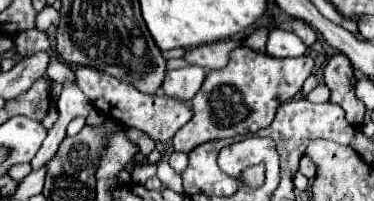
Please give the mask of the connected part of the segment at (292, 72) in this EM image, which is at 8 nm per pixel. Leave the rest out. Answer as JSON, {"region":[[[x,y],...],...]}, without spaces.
{"region":[[[246,46],[236,48],[230,54],[228,66],[222,70],[210,70],[202,88],[190,100],[194,118],[172,138],[174,150],[190,152],[194,146],[206,140],[254,134],[270,126],[276,116],[276,108],[282,102],[292,100],[302,90],[302,84],[312,74],[312,68],[314,60],[308,54],[298,58],[274,58]]]}

